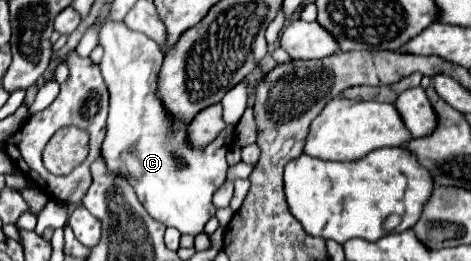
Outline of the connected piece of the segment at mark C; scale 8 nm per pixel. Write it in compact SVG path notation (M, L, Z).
M107 22L101 28L99 44L103 46L105 54L101 60L101 72L105 84L109 88L109 108L111 114L107 118L107 136L103 142L103 160L113 176L123 176L133 188L145 210L165 226L177 228L181 234L199 234L211 216L215 216L215 206L211 204L211 196L227 176L227 150L233 144L235 126L229 124L211 144L197 148L189 142L189 124L171 124L167 114L163 112L163 104L159 104L157 94L157 80L159 68L163 64L161 48L141 32L133 32L125 28L123 22Z

